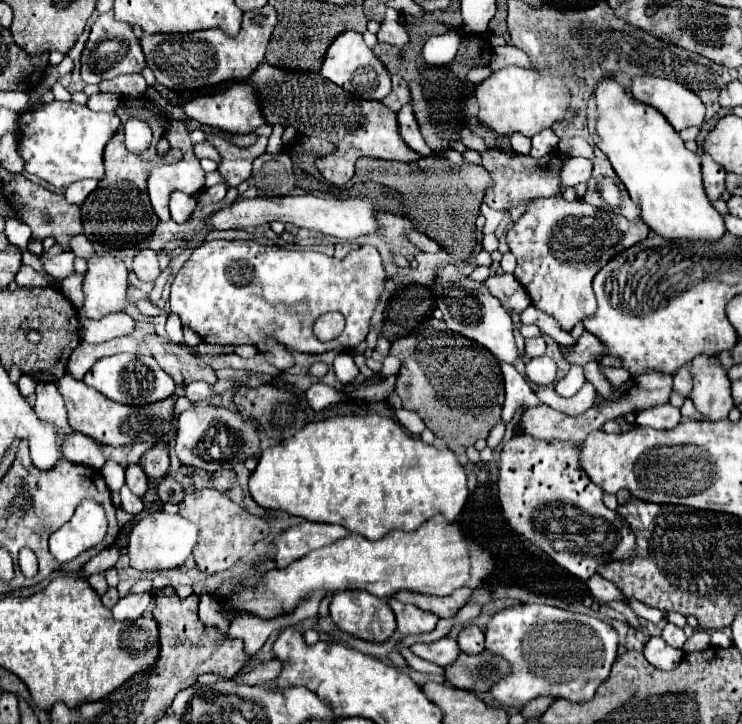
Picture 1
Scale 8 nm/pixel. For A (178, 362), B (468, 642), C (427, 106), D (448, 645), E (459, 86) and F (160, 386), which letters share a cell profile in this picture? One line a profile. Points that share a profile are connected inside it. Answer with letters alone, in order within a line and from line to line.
A
B
C E
D
F

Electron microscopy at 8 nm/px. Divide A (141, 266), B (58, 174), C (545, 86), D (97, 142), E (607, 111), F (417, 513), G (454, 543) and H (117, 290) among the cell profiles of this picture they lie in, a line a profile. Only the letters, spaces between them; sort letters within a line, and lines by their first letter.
A
B D
C
E
F
G
H

